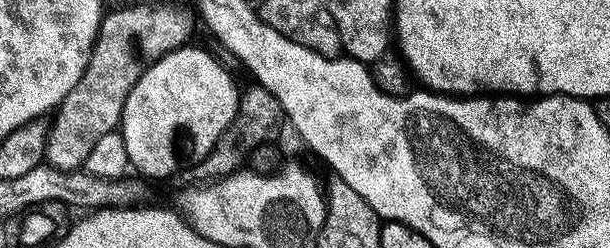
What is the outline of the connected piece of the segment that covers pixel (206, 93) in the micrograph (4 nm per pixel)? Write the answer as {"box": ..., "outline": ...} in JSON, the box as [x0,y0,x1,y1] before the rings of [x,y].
{"box":[121,46,241,179],"outline":[[[185,46],[154,63],[141,81],[137,81],[133,93],[129,93],[129,101],[123,110],[121,134],[125,149],[129,149],[131,166],[136,172],[140,171],[140,176],[171,179],[176,174],[176,178],[184,168],[190,169],[197,163],[204,163],[237,117],[241,91],[235,88],[234,77],[209,52],[195,46]]]}

